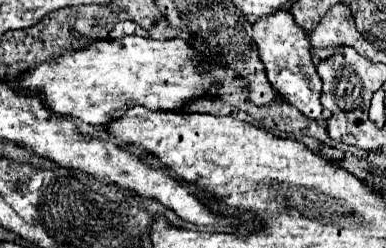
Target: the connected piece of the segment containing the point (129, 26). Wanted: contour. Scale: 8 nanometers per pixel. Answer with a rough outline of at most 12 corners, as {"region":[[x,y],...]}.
{"region":[[121,21],[111,39],[123,35],[147,37],[147,31],[133,21]]}

